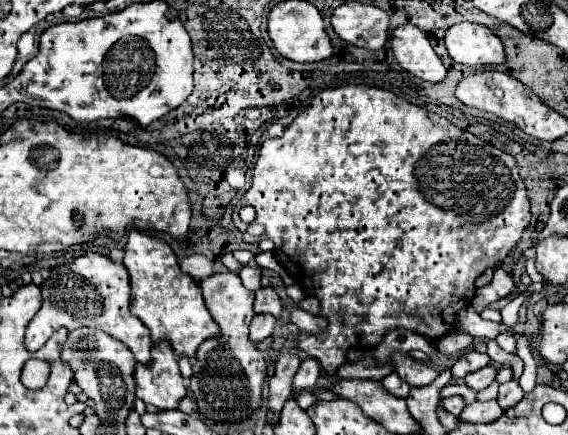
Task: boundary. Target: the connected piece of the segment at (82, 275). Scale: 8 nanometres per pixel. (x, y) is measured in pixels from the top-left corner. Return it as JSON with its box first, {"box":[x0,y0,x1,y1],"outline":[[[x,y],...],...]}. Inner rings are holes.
{"box":[27,254,151,364],"outline":[[[87,254],[71,260],[59,268],[49,272],[49,278],[43,282],[43,306],[39,314],[27,326],[27,348],[39,350],[51,338],[51,334],[59,328],[75,330],[75,328],[97,328],[107,332],[109,336],[121,340],[135,356],[139,364],[151,362],[151,336],[139,318],[129,312],[129,274],[123,264],[115,264],[107,256]]]}

